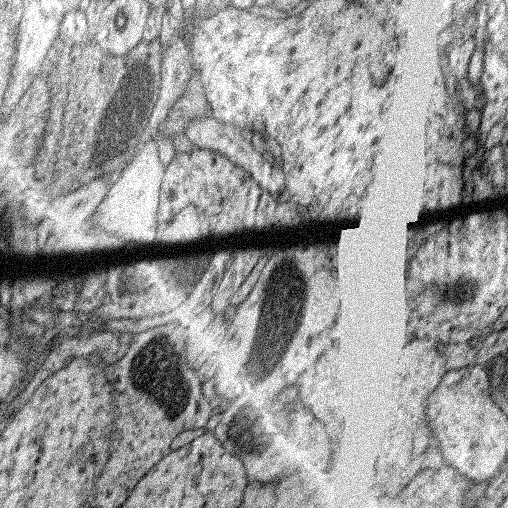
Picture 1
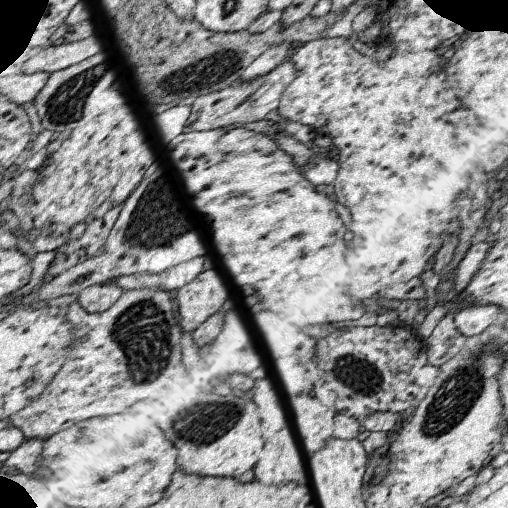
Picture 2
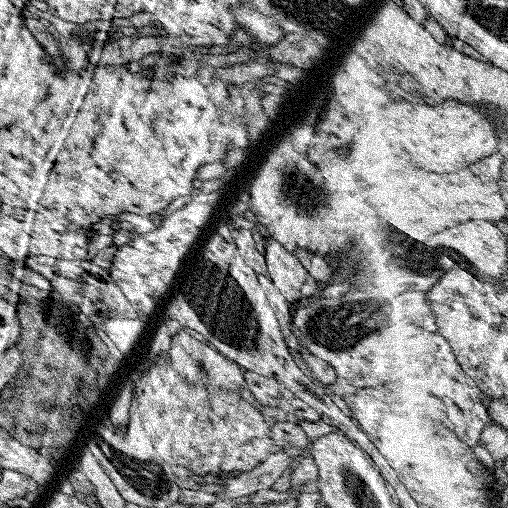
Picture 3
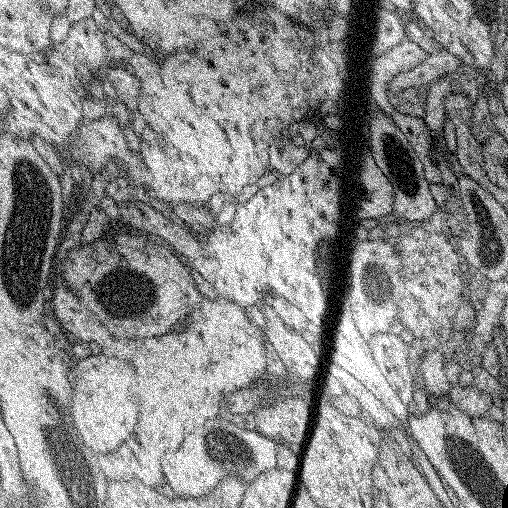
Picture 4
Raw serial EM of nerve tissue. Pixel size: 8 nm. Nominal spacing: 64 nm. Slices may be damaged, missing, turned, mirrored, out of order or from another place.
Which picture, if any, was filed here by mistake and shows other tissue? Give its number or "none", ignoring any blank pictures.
none

